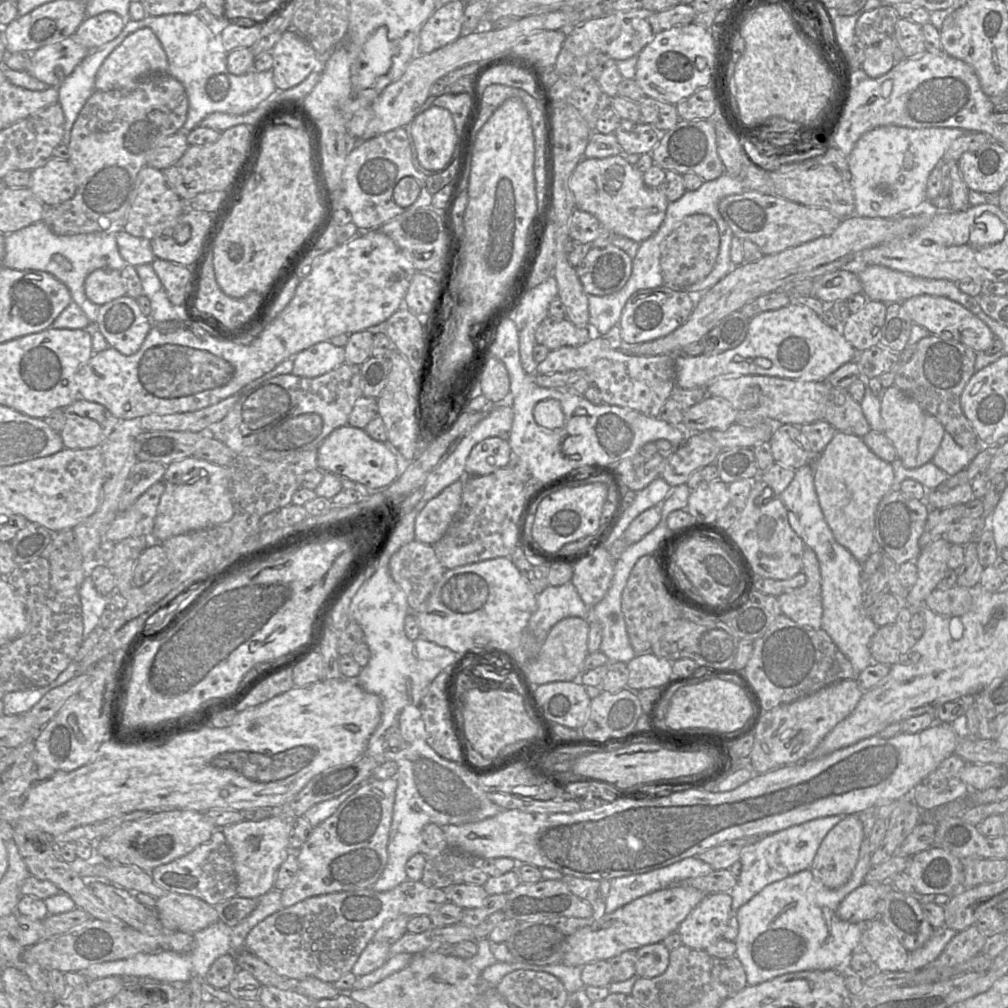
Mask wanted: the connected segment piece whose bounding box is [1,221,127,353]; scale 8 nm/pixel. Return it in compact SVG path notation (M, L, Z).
M42 221L5 234L5 255L1 260L1 267L3 268L47 272L69 289L72 301L82 309L91 322L93 353L106 350L109 344L102 333L92 326L97 319L99 306L87 298L84 290L85 280L94 270L110 268L121 271L126 265L127 263L119 253L115 234L94 232L57 235Z

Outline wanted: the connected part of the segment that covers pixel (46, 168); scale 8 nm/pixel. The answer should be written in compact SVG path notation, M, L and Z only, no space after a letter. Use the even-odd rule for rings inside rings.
M50 158L44 165L33 169L28 188L44 205L58 205L71 199L76 192L76 176L69 160Z

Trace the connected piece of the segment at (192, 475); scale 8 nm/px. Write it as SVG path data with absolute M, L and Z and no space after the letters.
M188 457L167 465L163 477L165 490L161 496L152 531L151 541L163 542L180 534L212 528L226 523L234 516L234 507L230 493L229 469L204 459Z

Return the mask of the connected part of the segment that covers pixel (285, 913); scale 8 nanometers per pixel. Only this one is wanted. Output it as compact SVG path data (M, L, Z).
M405 880L395 888L377 892L372 888L334 892L313 896L268 916L246 936L244 950L252 953L272 967L279 975L298 981L314 977L334 983L352 967L361 952L372 941L375 932L385 923L400 915L409 917L427 915L448 902L443 889L428 887L421 881Z

